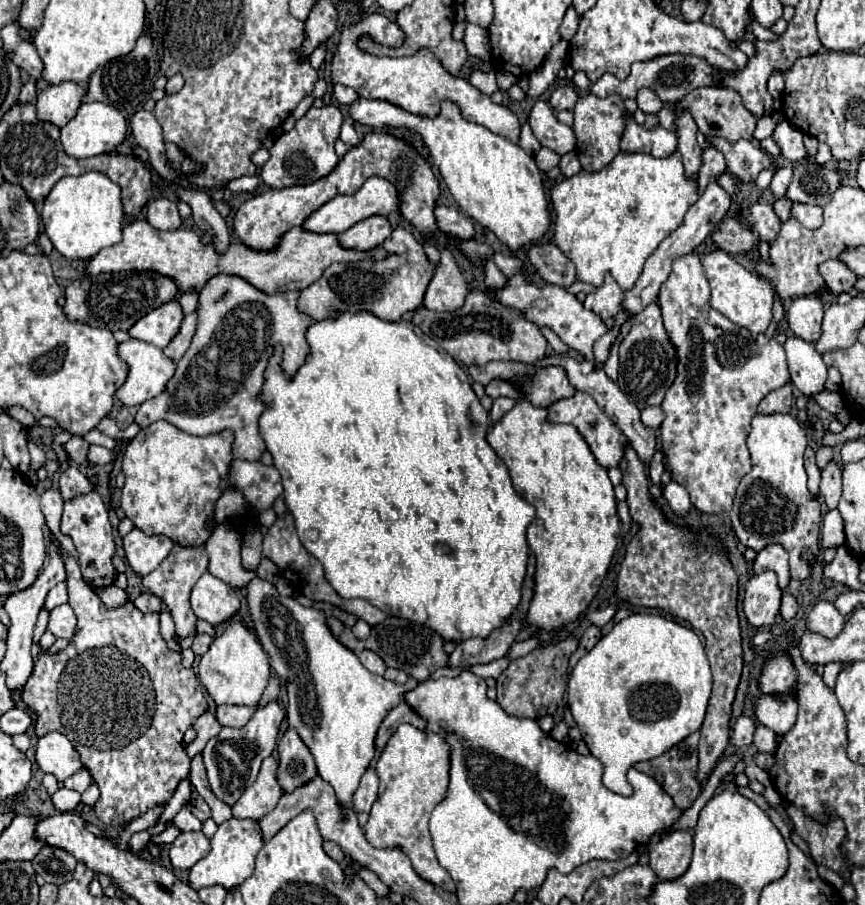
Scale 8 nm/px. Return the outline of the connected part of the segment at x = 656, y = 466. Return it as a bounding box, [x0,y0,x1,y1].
[649,451,663,489]

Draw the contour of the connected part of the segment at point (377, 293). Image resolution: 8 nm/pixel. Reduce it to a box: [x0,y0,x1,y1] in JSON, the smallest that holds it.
[299,227,435,321]

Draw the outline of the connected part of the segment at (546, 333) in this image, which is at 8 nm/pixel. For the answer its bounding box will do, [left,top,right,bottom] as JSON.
[539,327,567,353]

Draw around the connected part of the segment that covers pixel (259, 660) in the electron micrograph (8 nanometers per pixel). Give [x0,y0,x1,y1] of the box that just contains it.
[199,621,271,705]

